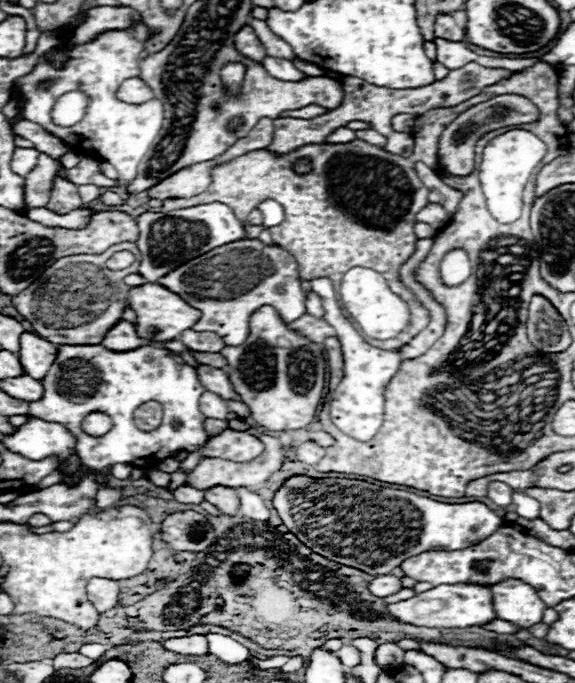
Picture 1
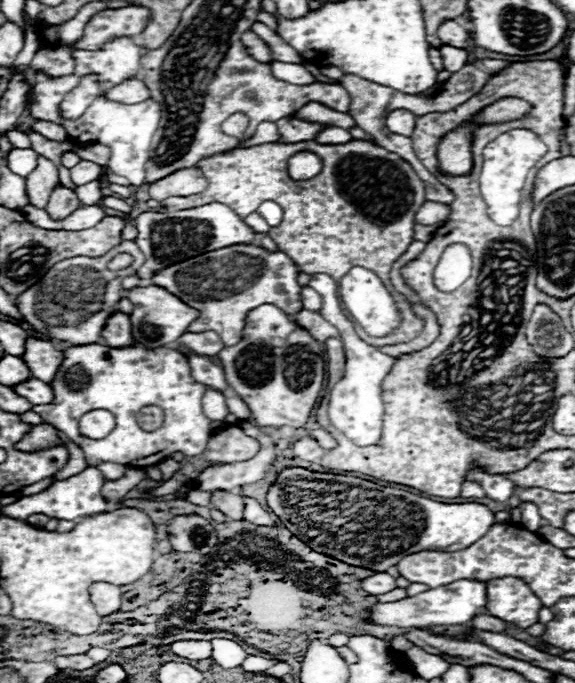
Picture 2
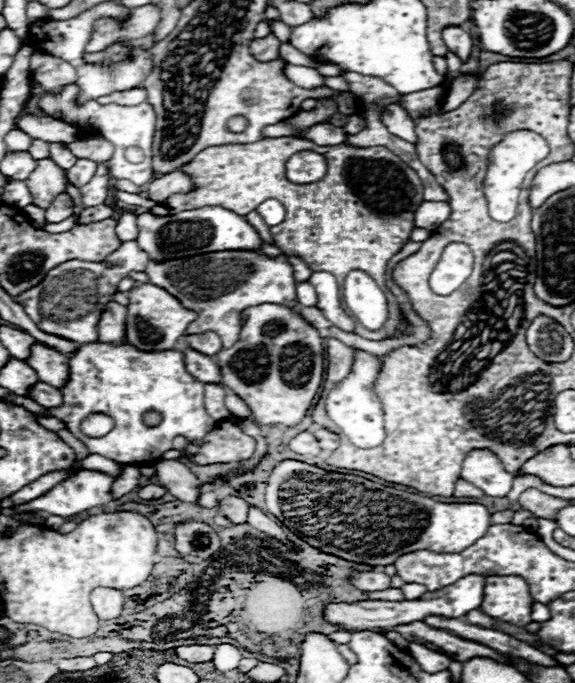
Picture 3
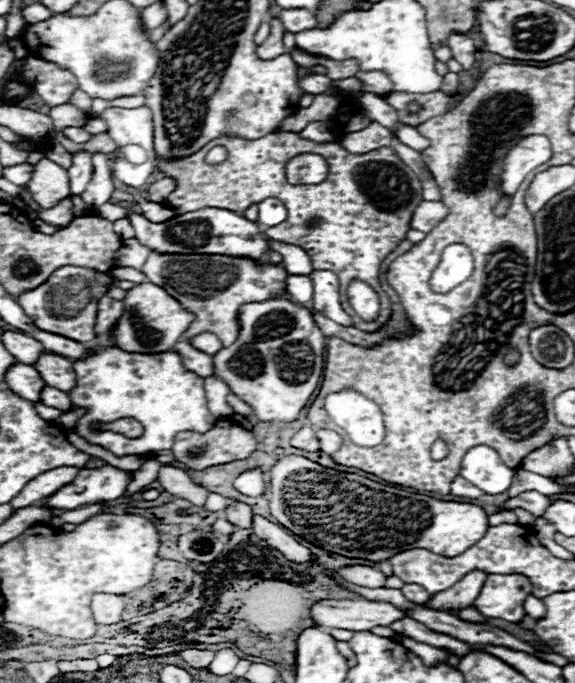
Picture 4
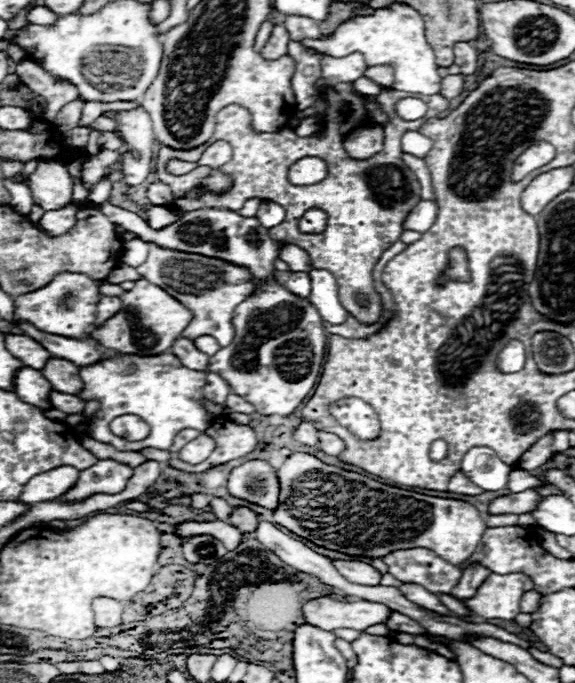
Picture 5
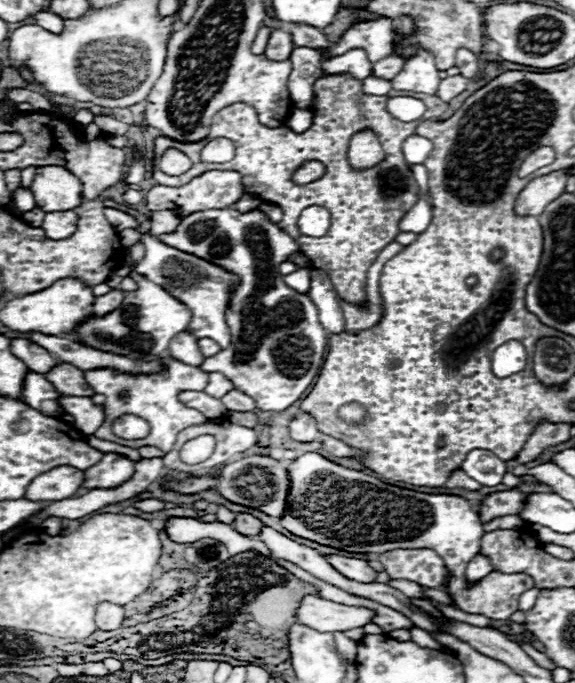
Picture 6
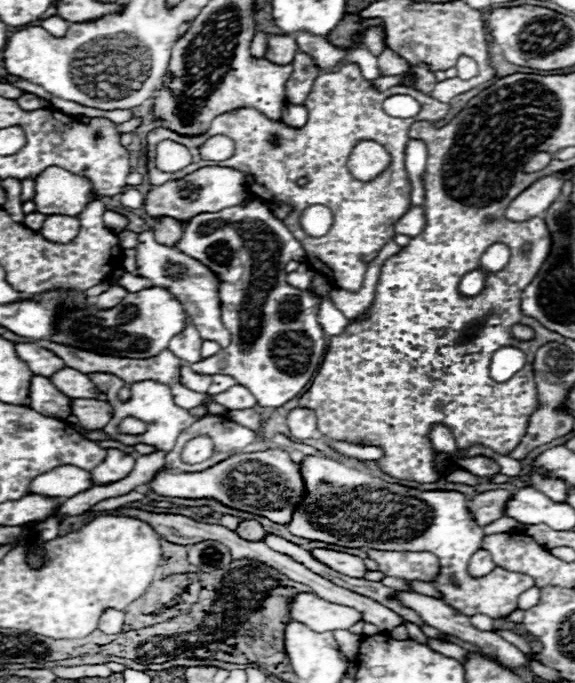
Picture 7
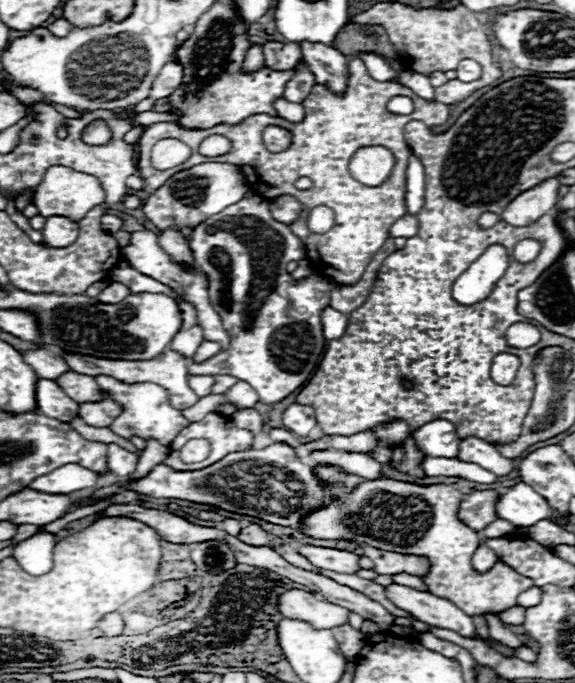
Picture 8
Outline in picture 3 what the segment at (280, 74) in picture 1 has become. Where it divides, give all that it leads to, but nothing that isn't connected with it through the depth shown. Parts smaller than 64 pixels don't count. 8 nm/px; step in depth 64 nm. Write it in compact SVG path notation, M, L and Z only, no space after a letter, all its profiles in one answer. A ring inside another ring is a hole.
M286 64L284 66L284 76L288 80L292 80L300 88L318 88L318 86L324 84L322 82L322 76L314 68L308 68L308 66L292 66L292 64Z

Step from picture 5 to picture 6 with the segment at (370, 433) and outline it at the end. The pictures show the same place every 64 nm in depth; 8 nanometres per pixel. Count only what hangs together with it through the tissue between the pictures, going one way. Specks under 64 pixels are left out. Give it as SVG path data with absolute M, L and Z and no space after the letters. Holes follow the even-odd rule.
M344 404L340 410L338 410L338 416L346 422L362 422L364 416L366 416L366 408L362 404Z

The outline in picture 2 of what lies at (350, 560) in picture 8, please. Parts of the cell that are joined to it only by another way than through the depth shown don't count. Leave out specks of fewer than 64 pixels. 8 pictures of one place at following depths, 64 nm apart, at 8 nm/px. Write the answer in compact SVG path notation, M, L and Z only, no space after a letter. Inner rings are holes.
M376 572L374 576L362 580L362 588L364 588L368 594L372 594L372 596L386 594L386 592L390 592L390 590L396 588L396 578L392 578L392 576L386 574L386 572Z

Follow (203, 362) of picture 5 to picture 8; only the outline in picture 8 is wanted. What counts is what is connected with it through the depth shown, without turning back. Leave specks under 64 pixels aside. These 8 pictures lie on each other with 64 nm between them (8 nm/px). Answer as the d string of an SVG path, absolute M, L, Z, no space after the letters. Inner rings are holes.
M178 300L178 304L180 304L180 310L182 310L182 328L172 338L170 348L174 352L180 352L184 358L192 360L198 346L202 344L202 328L196 324L194 306L190 302L184 302L184 300Z

